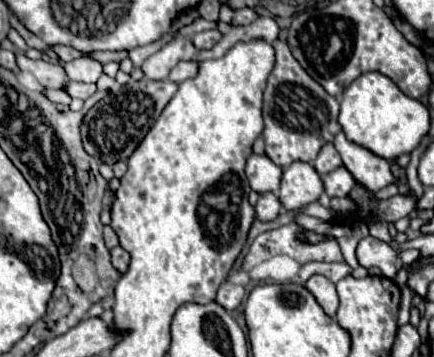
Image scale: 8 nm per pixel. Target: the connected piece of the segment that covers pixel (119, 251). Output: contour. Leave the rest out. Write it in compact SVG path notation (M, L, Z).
M121 246L113 248L111 250L111 264L115 270L119 270L121 274L127 272L127 266L129 266L129 252L125 252Z

